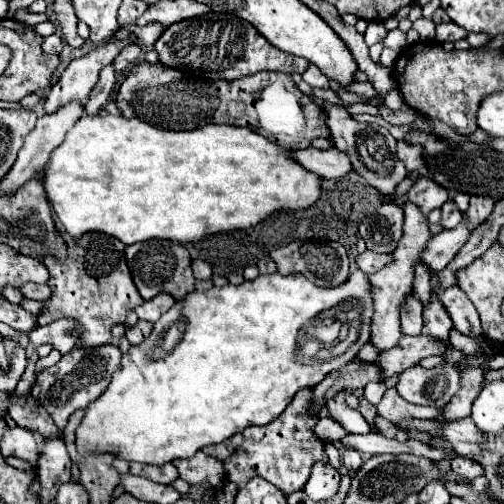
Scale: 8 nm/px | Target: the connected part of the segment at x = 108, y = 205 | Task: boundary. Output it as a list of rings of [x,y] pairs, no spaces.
[[[85,115],[67,133],[65,141],[51,153],[51,159],[45,167],[45,193],[47,193],[51,207],[55,209],[57,219],[63,223],[65,231],[71,237],[81,237],[87,231],[99,231],[99,233],[117,237],[125,245],[131,245],[131,243],[137,243],[137,241],[147,241],[147,239],[169,239],[169,241],[177,241],[177,243],[193,243],[193,241],[199,241],[207,235],[227,233],[227,231],[235,231],[235,229],[249,229],[275,211],[287,211],[287,209],[299,211],[299,209],[311,207],[321,197],[321,177],[303,169],[289,155],[289,151],[285,147],[267,141],[263,135],[251,131],[249,127],[205,125],[205,127],[194,131],[171,131],[169,129],[157,129],[157,127],[145,123],[145,121],[139,121],[139,119],[125,119],[125,117],[115,117],[115,115],[105,115],[105,117],[101,117],[101,115],[87,117]]]

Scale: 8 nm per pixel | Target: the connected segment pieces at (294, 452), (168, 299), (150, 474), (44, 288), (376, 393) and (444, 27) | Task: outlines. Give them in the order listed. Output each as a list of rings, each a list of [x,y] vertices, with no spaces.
[[[301,389],[291,405],[277,417],[277,421],[245,429],[241,447],[229,457],[229,467],[225,465],[227,479],[233,481],[239,489],[253,477],[263,477],[265,481],[273,483],[277,489],[281,489],[285,495],[301,491],[303,485],[309,479],[313,463],[329,463],[327,453],[323,449],[323,441],[313,433],[315,423],[319,421],[319,415],[311,415],[309,409],[313,405],[313,389]]]
[[[159,293],[157,297],[153,297],[153,299],[145,301],[143,305],[139,305],[135,309],[135,313],[139,315],[139,319],[145,319],[145,321],[155,323],[173,303],[175,303],[175,299],[169,293]]]
[[[115,459],[113,465],[115,465],[115,469],[119,473],[133,473],[133,475],[147,477],[147,479],[151,479],[155,483],[165,483],[165,485],[171,485],[179,477],[173,463],[167,463],[163,467],[153,467],[153,465],[149,467],[149,465],[141,465],[141,463],[127,463],[123,459]]]
[[[25,283],[19,287],[19,291],[23,293],[23,297],[37,299],[37,301],[47,301],[47,297],[51,293],[49,285],[39,285],[39,283]]]
[[[369,383],[367,387],[365,387],[365,399],[369,401],[369,403],[373,403],[373,405],[377,405],[379,401],[381,401],[381,395],[383,395],[383,391],[385,391],[385,383]]]
[[[441,23],[437,25],[437,41],[443,43],[443,41],[459,41],[459,39],[465,39],[467,37],[467,31],[463,27],[459,27],[457,23]]]

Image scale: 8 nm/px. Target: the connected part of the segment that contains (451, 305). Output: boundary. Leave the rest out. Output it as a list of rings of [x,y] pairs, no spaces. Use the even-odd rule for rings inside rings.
[[[457,285],[441,291],[439,297],[441,297],[441,301],[443,301],[443,305],[445,305],[445,309],[453,321],[453,327],[457,331],[461,331],[463,335],[469,335],[469,337],[481,337],[483,335],[479,315],[475,311],[473,303]]]

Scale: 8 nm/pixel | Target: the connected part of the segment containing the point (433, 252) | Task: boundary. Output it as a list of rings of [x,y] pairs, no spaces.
[[[461,221],[457,229],[441,231],[439,235],[431,237],[431,241],[421,251],[421,261],[427,265],[427,269],[433,269],[435,273],[441,271],[457,255],[457,249],[461,249],[469,235],[471,231],[465,229],[465,221]]]

